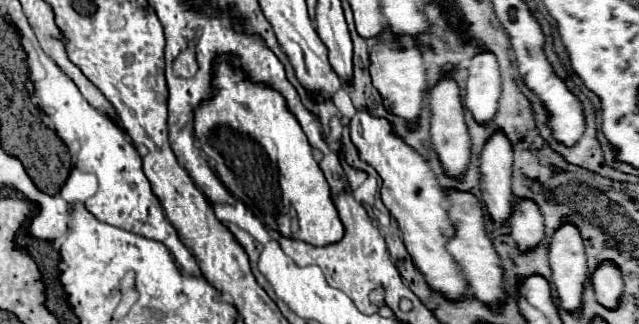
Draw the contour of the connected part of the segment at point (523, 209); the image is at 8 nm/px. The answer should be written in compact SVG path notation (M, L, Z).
M529 199L517 201L517 209L509 219L509 223L511 223L511 235L521 253L533 251L545 237L541 211Z

